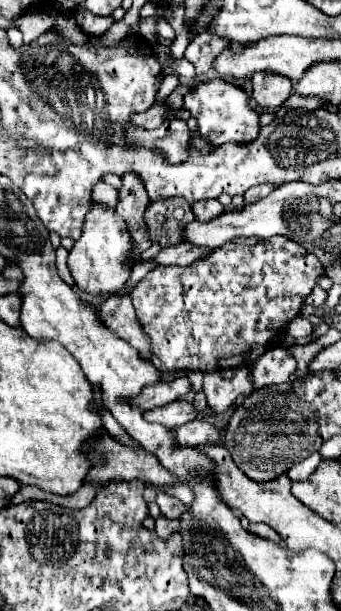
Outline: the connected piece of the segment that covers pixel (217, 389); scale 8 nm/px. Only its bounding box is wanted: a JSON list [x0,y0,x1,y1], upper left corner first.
[202,365,254,414]

